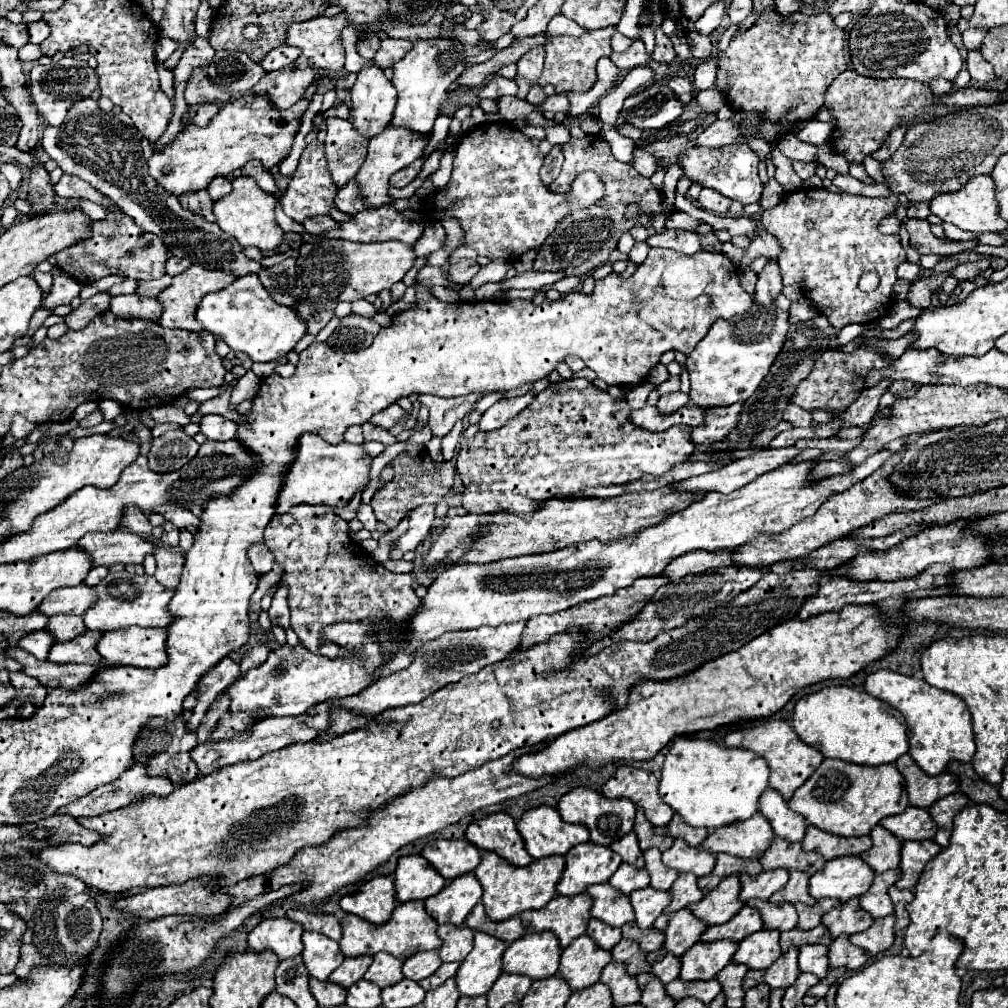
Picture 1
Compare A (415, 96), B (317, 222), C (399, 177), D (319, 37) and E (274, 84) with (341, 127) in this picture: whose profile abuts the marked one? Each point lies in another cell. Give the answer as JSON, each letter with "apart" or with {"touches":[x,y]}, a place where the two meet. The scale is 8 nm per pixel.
{"A":"apart","B":"apart","C":"apart","D":"apart","E":"apart"}

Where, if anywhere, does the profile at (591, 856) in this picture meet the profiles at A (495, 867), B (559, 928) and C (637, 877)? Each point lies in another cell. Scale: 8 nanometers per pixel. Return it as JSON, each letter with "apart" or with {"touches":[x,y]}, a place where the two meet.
{"A":{"touches":[561,874]},"B":{"touches":[571,895]},"C":{"touches":[614,871]}}

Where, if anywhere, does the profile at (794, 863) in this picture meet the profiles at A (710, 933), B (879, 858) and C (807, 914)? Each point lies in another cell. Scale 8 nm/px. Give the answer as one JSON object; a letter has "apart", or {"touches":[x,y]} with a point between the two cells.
{"A":"apart","B":"apart","C":"apart"}

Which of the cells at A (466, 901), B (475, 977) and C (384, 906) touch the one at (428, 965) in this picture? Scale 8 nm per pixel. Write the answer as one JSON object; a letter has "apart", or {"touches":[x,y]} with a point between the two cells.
{"A":"apart","B":"apart","C":"apart"}

